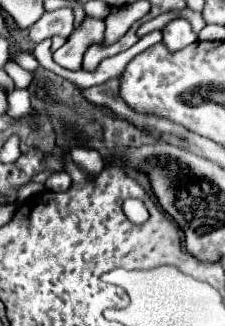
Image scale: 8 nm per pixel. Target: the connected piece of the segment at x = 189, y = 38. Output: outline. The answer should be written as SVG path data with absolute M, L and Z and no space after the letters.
M175 19L163 29L163 43L169 51L179 51L191 43L197 41L197 35L191 29L191 23L187 19Z

